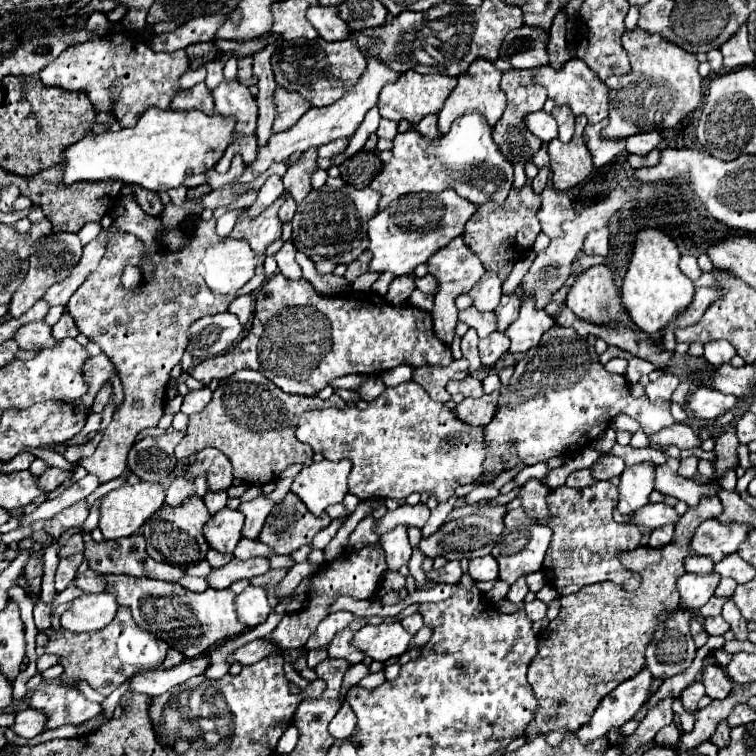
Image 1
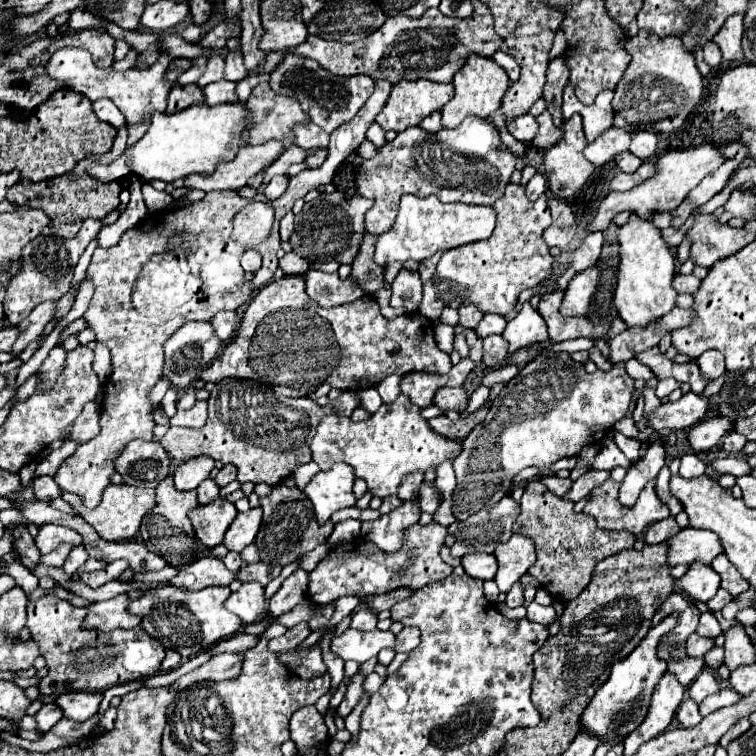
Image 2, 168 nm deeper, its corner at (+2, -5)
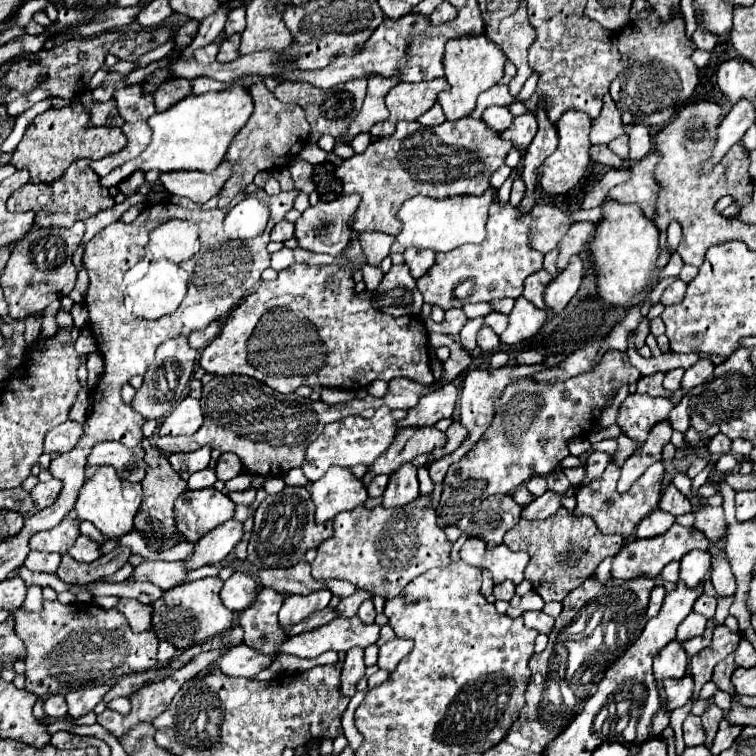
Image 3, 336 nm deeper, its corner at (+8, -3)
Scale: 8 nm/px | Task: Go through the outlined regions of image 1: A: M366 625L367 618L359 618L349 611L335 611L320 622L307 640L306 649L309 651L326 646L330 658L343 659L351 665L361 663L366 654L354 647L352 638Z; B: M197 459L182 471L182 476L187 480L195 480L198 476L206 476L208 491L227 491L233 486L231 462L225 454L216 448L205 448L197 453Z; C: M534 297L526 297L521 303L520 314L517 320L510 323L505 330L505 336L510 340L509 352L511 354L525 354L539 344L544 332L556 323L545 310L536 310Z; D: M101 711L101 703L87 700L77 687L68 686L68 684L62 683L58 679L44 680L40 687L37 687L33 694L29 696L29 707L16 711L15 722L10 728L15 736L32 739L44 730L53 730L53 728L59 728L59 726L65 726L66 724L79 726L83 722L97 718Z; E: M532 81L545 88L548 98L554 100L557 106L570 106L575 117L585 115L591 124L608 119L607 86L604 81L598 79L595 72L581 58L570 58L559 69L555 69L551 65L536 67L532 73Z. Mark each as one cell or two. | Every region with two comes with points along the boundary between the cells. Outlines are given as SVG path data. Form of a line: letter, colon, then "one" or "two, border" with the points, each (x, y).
A: two, border (358, 618), (342, 629), (330, 641), (328, 646)
B: one
C: one
D: two, border (28, 708), (34, 708), (45, 716), (44, 729)
E: one

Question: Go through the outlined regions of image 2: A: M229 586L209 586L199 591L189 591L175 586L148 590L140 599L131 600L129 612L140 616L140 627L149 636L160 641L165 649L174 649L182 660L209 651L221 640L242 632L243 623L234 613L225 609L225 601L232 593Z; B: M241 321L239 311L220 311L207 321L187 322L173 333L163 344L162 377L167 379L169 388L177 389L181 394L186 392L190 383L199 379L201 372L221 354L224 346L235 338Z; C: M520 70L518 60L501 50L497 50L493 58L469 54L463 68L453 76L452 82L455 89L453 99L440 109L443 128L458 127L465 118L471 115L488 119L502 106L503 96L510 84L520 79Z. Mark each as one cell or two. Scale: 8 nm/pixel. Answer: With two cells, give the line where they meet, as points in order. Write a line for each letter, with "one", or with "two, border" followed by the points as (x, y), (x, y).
A: one
B: two, border (208, 320), (214, 334), (224, 345)
C: two, border (491, 59), (506, 73), (510, 83)

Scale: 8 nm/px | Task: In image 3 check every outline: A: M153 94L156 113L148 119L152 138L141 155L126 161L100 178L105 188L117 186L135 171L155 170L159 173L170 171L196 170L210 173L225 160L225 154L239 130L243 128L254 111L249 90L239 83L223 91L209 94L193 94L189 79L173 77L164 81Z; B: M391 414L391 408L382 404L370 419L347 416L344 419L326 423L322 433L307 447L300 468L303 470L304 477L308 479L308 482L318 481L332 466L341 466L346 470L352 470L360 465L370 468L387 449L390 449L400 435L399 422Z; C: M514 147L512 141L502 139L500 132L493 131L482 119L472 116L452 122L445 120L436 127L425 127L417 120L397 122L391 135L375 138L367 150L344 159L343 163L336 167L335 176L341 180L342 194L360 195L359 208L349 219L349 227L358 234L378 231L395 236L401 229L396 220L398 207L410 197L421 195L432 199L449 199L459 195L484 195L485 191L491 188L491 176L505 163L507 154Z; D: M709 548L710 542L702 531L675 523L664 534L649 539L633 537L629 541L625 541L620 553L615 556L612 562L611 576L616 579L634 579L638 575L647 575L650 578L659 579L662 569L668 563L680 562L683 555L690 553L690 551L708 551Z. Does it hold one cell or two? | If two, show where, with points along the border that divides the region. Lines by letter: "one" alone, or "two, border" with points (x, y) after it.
A: two, border (192, 94), (189, 94), (166, 110), (156, 112)
B: one
C: one
D: one

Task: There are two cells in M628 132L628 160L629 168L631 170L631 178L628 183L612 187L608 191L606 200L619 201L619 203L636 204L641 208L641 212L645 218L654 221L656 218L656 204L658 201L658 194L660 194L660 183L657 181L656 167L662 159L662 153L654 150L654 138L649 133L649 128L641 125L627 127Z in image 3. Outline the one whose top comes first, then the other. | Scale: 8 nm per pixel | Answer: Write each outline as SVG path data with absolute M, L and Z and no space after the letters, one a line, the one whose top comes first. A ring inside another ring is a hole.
M641 125L627 127L628 132L628 160L627 163L634 163L644 159L650 151L654 150L654 138L649 133L649 128Z
M652 150L644 159L629 163L631 178L628 183L612 187L606 200L619 203L636 204L641 208L645 218L654 221L656 204L660 194L660 183L657 181L656 167L662 159L662 153Z

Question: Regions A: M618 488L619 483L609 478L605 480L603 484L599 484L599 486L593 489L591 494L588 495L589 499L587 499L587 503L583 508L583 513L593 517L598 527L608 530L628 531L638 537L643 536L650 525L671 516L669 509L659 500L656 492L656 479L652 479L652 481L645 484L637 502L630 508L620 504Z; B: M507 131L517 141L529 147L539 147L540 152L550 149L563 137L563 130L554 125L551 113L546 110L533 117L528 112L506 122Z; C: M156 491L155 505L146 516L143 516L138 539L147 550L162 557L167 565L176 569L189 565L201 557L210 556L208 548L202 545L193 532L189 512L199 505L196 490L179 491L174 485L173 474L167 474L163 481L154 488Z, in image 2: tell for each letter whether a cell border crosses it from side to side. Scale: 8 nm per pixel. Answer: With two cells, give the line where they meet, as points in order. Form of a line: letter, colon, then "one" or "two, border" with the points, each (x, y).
A: one
B: two, border (535, 117), (538, 129), (529, 145)
C: one

